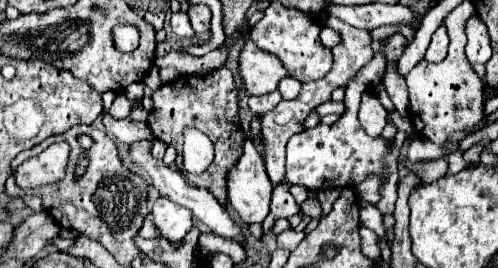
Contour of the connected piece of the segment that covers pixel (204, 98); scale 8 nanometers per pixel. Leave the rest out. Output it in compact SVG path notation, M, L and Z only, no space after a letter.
M222 67L206 77L200 75L182 75L174 83L168 83L152 93L154 109L150 111L148 125L156 139L162 143L182 141L182 131L186 127L194 127L208 135L214 143L214 161L208 167L208 191L218 199L218 203L226 205L226 175L242 157L244 131L238 119L238 87L234 75L228 67Z

